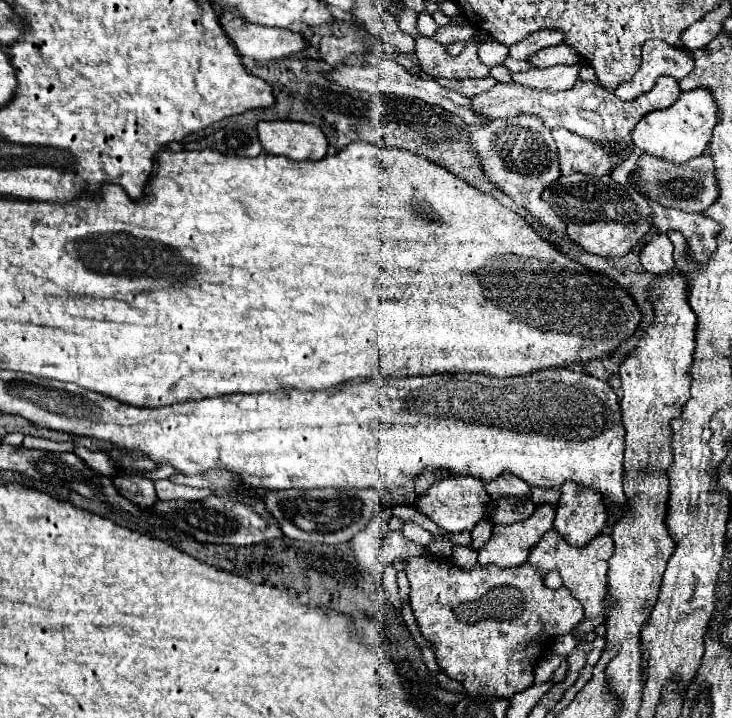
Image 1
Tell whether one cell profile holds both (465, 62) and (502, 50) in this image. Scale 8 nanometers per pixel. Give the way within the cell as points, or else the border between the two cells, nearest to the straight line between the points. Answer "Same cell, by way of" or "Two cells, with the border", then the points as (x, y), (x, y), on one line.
Two cells, with the border (482, 41), (482, 44), (478, 49), (478, 57), (480, 58), (480, 61), (484, 63), (484, 65), (487, 65), (491, 68)

